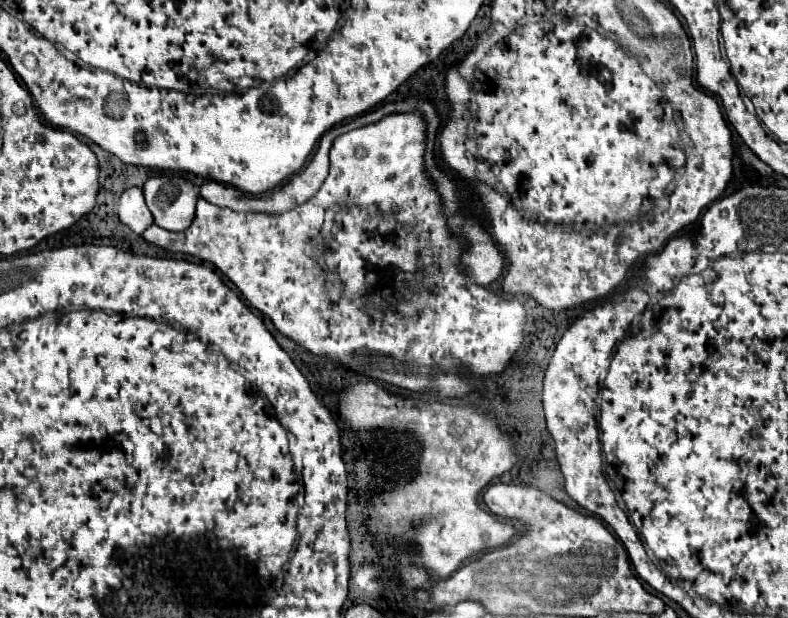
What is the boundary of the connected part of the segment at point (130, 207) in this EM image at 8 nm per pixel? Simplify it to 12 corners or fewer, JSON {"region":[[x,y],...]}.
{"region":[[143,191],[121,195],[117,215],[137,235],[153,225]]}

